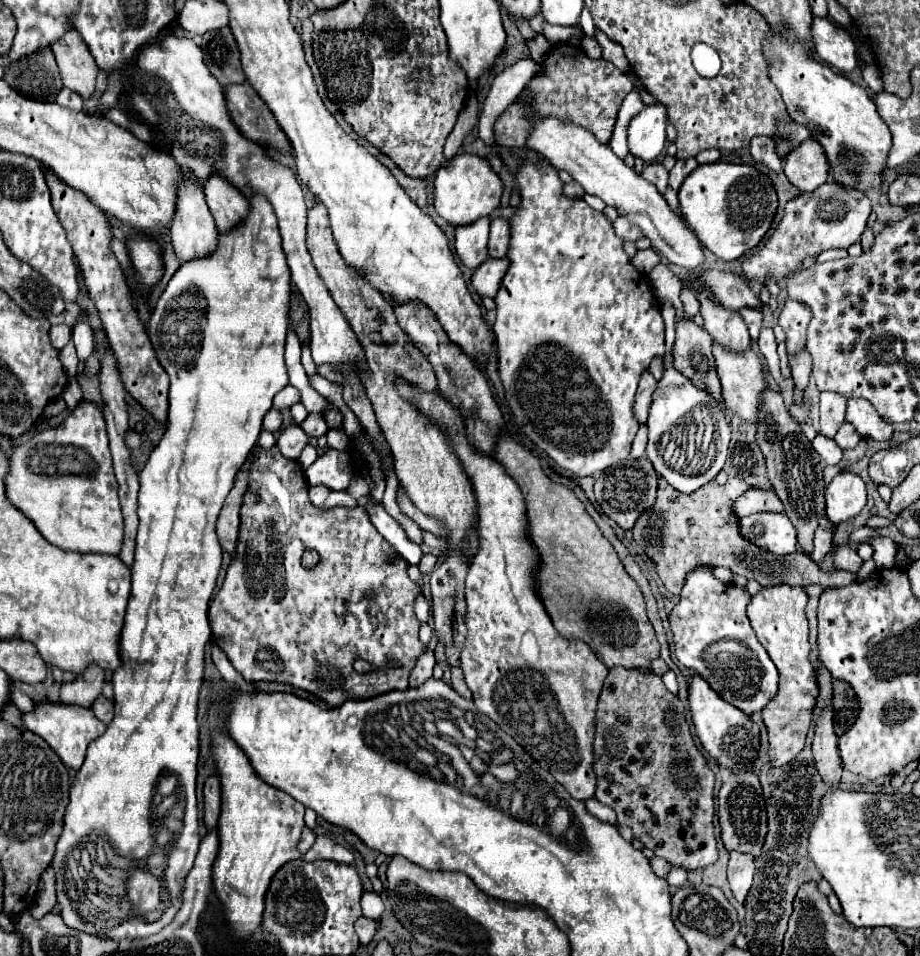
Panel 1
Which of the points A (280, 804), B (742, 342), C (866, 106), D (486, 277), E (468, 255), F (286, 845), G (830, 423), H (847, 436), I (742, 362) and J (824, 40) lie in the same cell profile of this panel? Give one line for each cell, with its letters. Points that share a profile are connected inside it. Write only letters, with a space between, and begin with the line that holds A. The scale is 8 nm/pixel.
A F
B
C
D
E
G
H
I
J

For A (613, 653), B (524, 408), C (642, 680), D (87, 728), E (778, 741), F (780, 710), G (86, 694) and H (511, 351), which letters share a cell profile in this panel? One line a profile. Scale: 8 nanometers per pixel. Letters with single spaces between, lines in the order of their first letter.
A
B H
C
D
E F
G

